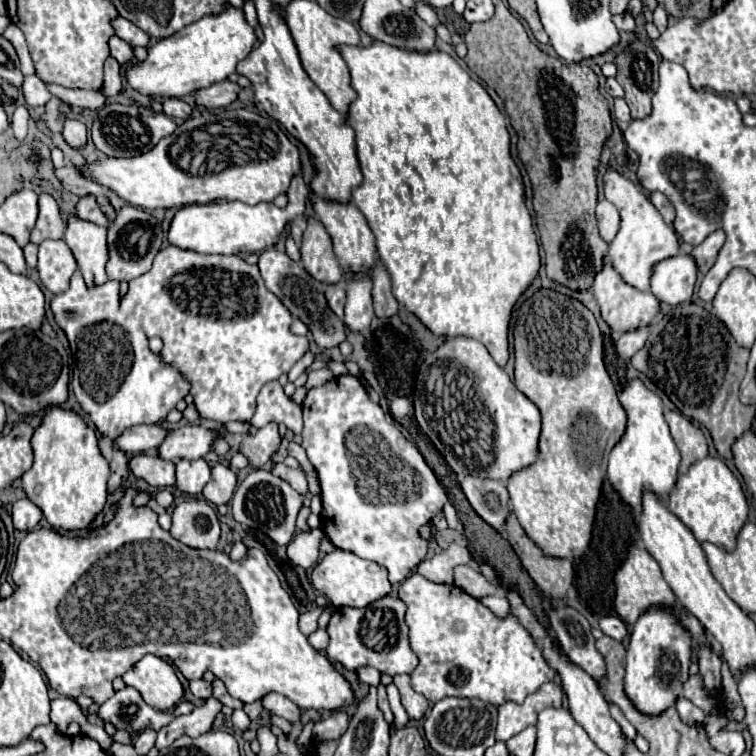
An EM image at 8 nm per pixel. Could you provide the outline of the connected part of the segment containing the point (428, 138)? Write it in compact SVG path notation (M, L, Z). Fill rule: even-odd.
M372 41L370 45L336 45L336 51L346 61L352 87L356 89L358 97L348 105L346 125L350 125L356 133L356 155L360 163L360 171L364 175L362 183L352 189L352 203L366 215L374 235L376 235L376 251L382 265L388 269L392 279L392 293L410 313L414 313L434 335L444 337L472 337L486 345L492 359L504 367L508 361L508 323L510 313L518 297L528 289L532 279L538 275L540 269L540 255L538 243L532 229L532 217L524 203L524 185L518 165L510 155L510 133L506 129L506 119L498 111L496 103L490 99L486 89L474 81L468 71L464 71L454 57L444 51L432 49L428 53L406 51L394 45L386 45L382 41Z

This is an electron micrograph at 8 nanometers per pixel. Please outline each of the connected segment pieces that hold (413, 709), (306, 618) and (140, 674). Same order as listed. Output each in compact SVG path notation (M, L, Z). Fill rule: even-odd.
M396 675L394 677L394 685L398 687L400 691L400 697L402 697L402 705L404 709L408 711L410 719L416 719L420 721L428 709L428 701L426 697L422 697L420 693L416 693L410 685L410 677L408 675Z
M316 606L300 615L300 631L302 631L304 635L310 635L312 631L316 631L316 627L318 627L318 619L325 607L326 606Z
M144 655L134 663L134 667L122 675L122 681L134 687L150 707L160 711L174 709L184 697L184 687L174 667L154 655Z

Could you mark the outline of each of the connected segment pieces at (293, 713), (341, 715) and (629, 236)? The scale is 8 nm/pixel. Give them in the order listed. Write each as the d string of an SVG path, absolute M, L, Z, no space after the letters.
M278 693L266 695L266 697L262 699L262 705L264 705L266 711L270 711L270 713L274 713L274 715L280 715L280 717L284 717L286 721L292 723L292 731L290 731L288 739L290 739L290 741L296 741L298 735L300 735L300 731L302 731L302 725L304 725L304 723L300 721L300 709L298 709L290 699L286 699L284 695L278 695Z
M344 709L340 711L332 711L328 713L324 719L320 719L314 725L314 741L326 741L326 739L334 739L338 741L340 735L346 731L348 727L348 715Z
M608 165L604 173L604 197L612 201L620 213L620 231L608 249L610 261L614 263L614 269L622 275L622 279L628 285L648 291L650 265L654 265L654 261L662 261L662 257L678 255L678 247L680 247L678 235L670 225L664 223L662 215L642 193L642 189L636 183L632 183L628 177L618 173L612 165Z

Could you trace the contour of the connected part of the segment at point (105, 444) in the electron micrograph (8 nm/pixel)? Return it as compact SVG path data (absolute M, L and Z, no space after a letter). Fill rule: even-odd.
M100 437L100 451L102 451L104 459L110 465L108 491L114 493L114 491L118 491L126 483L126 479L130 475L130 469L128 469L126 453L118 453L118 449L114 449L114 445L110 445L110 441L112 439L108 439L108 437Z

